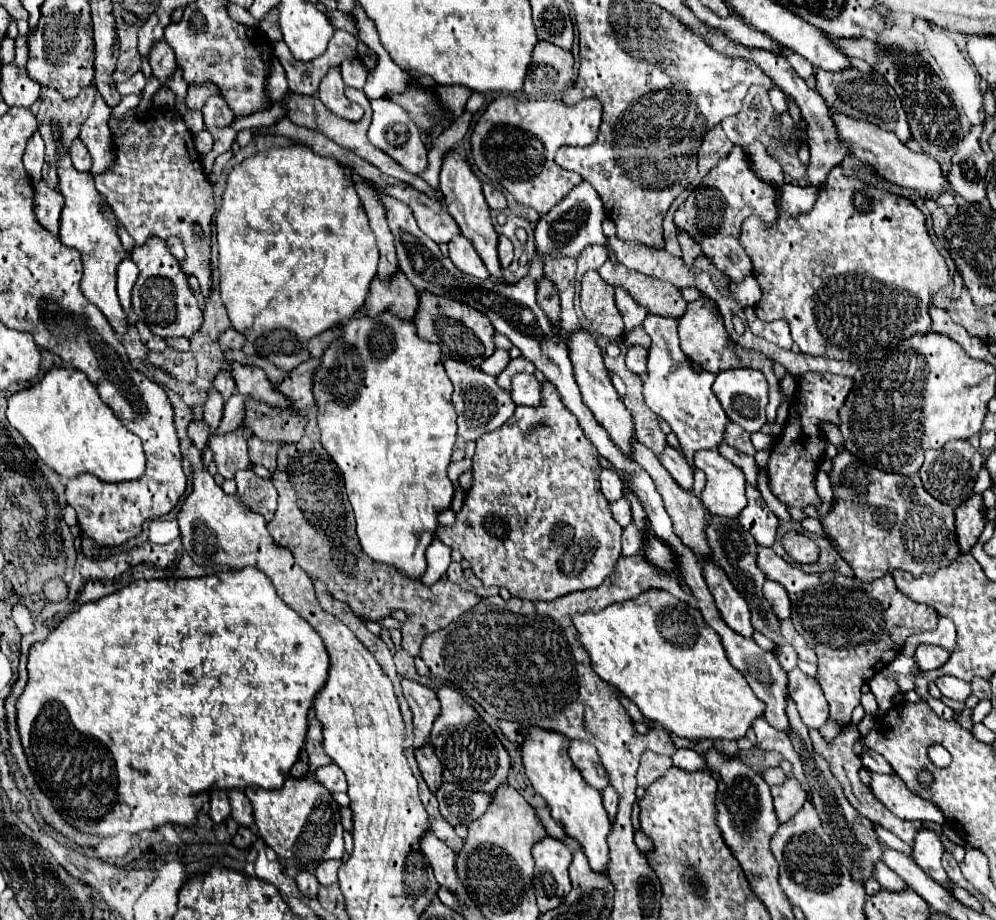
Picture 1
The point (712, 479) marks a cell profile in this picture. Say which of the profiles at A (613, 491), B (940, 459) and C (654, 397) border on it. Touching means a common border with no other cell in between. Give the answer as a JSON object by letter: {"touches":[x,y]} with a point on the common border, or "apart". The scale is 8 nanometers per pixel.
{"A":"apart","B":"apart","C":{"touches":[699,450]}}

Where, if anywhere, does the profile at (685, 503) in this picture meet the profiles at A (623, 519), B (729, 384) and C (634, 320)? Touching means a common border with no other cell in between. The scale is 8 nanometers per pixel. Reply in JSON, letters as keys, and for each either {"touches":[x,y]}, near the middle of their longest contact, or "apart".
{"A":"apart","B":"apart","C":"apart"}

